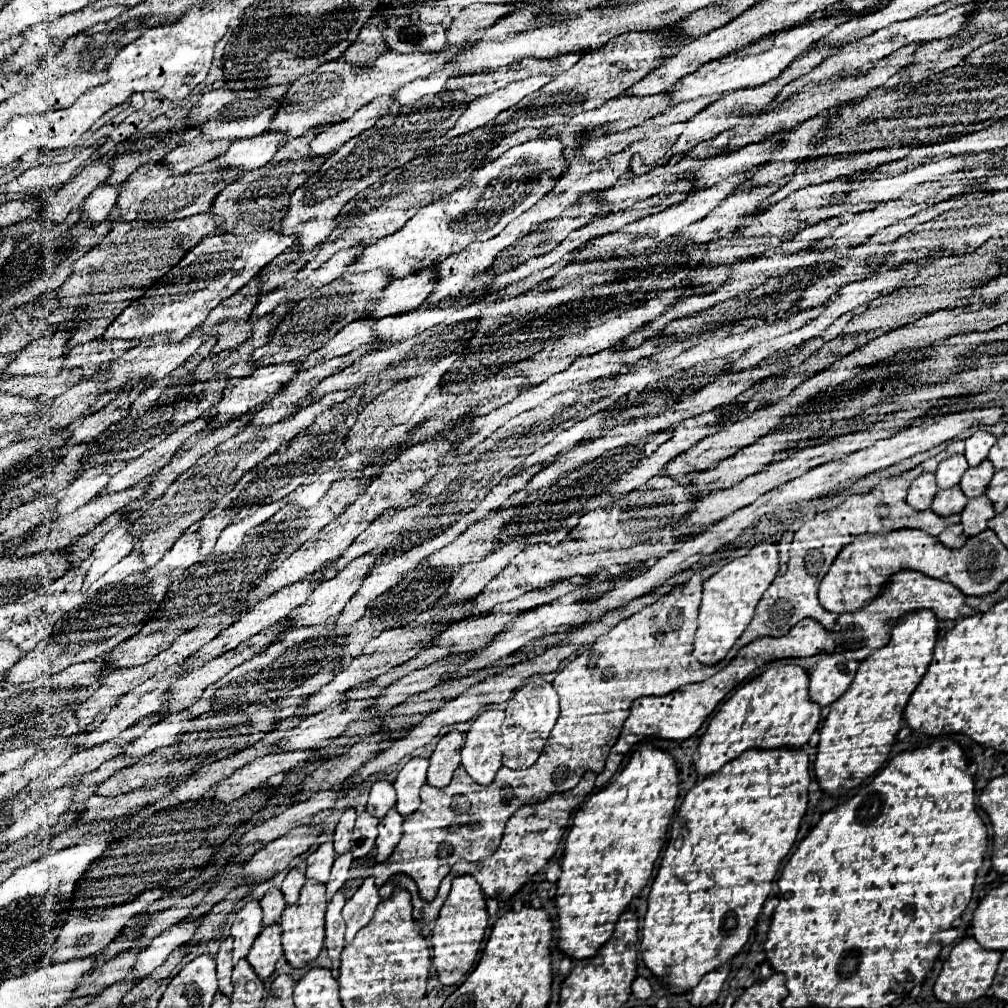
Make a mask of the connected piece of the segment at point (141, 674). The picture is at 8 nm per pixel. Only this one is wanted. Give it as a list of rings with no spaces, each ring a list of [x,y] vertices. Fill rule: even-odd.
[[[132,666],[132,668],[120,668],[114,672],[106,672],[104,678],[100,678],[100,684],[96,692],[78,704],[76,718],[94,718],[100,710],[110,708],[118,696],[130,692],[138,684],[146,680],[146,668],[144,666]]]

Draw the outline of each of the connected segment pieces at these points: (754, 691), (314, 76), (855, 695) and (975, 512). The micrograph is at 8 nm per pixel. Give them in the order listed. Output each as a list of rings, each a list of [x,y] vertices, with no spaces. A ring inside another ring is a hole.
[[[778,664],[742,684],[712,716],[698,746],[696,772],[710,776],[748,748],[800,748],[820,724],[820,706],[808,698],[808,672],[796,664]]]
[[[388,52],[376,60],[372,68],[356,68],[346,64],[344,60],[332,60],[322,66],[318,66],[312,74],[300,76],[284,94],[284,102],[280,104],[280,110],[276,112],[276,118],[272,126],[274,130],[284,134],[286,140],[298,138],[306,132],[324,132],[332,124],[322,124],[326,116],[334,116],[334,120],[350,118],[358,108],[370,104],[378,96],[392,96],[402,86],[416,78],[426,78],[434,70],[438,70],[442,64],[450,62],[454,58],[454,52],[440,52],[440,54],[396,54]]]
[[[918,610],[916,614],[908,614],[908,618],[900,618],[900,622],[896,622],[896,626],[892,628],[888,646],[882,646],[880,650],[876,650],[876,654],[872,654],[872,658],[866,658],[864,662],[860,662],[858,674],[852,680],[850,688],[836,702],[832,702],[830,714],[824,720],[820,730],[820,742],[818,742],[816,762],[814,762],[818,784],[830,796],[844,796],[848,790],[860,786],[888,758],[894,738],[904,722],[902,712],[906,708],[906,702],[932,660],[936,636],[938,636],[938,618],[932,616],[930,610]]]
[[[984,494],[980,498],[968,500],[968,506],[964,506],[964,510],[960,512],[960,524],[964,528],[964,534],[966,536],[980,534],[982,530],[988,528],[986,522],[992,516],[994,516],[992,502],[988,502],[988,498]]]

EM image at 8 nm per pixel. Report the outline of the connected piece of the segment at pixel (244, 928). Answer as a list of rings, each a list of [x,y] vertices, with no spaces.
[[[248,900],[244,908],[240,908],[234,914],[234,924],[230,928],[230,934],[234,936],[234,962],[248,956],[248,950],[254,942],[254,938],[262,930],[262,908],[258,900]]]

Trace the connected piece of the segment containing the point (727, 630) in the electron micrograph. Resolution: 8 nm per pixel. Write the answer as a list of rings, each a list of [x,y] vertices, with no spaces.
[[[758,542],[750,548],[746,556],[734,558],[732,562],[724,564],[720,572],[710,576],[702,584],[702,604],[698,612],[698,630],[694,638],[694,656],[702,664],[716,664],[720,662],[740,634],[746,630],[748,622],[754,616],[754,608],[762,598],[764,590],[770,586],[778,572],[778,548],[770,542]]]

